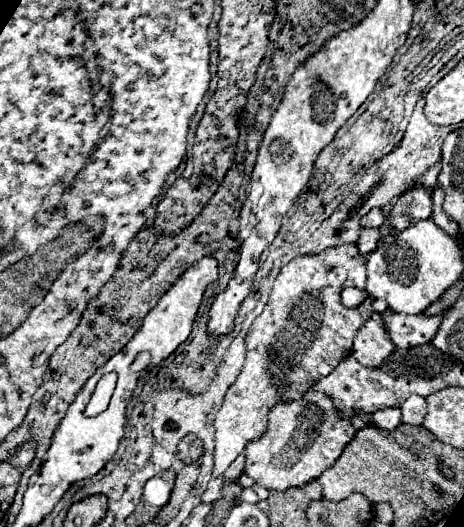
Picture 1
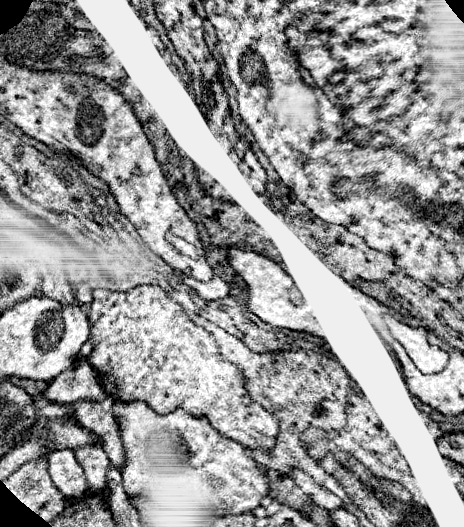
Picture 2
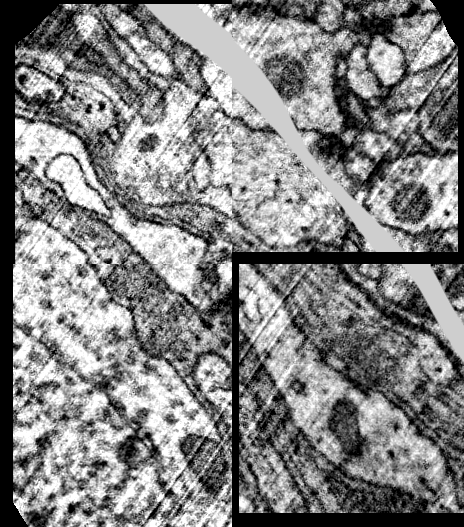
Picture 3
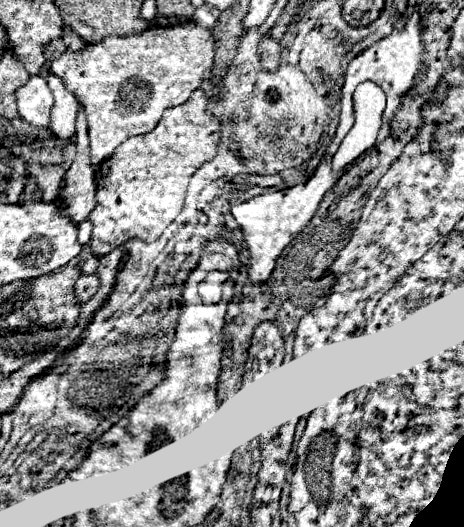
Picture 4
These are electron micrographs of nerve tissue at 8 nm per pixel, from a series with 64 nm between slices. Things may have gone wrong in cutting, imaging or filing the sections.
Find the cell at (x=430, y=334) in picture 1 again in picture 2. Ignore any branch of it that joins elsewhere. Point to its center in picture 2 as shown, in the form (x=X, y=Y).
(x=79, y=382)

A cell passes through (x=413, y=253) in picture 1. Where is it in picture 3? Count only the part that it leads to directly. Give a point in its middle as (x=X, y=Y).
(x=419, y=195)

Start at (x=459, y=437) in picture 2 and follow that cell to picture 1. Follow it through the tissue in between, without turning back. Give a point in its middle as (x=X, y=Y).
(x=81, y=517)

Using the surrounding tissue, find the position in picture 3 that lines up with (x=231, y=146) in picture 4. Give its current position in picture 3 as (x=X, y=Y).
(x=199, y=180)

